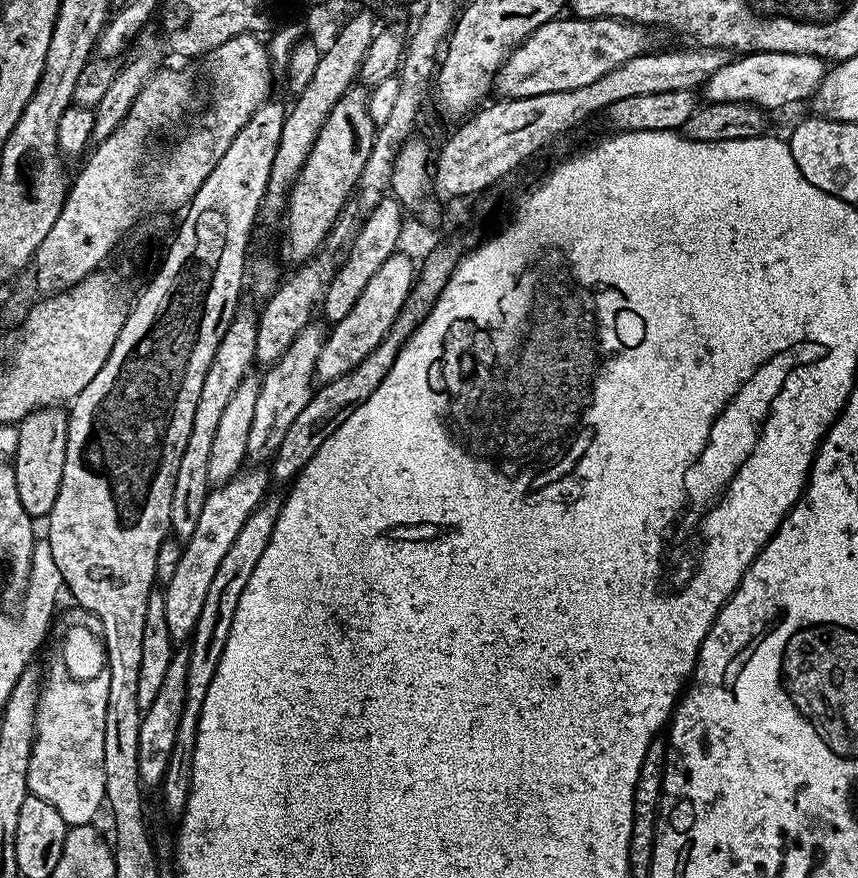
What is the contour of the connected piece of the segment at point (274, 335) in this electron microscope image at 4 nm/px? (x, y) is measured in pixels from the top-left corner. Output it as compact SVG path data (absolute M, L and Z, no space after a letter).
M317 254L311 260L301 263L300 268L289 280L281 279L275 292L263 301L258 315L258 338L256 339L256 360L271 366L286 354L293 338L313 319L312 307L321 303L324 290L332 280L338 267L337 261L330 257Z

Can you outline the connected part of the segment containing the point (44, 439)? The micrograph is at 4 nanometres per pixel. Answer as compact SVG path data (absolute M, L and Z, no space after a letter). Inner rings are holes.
M63 407L40 408L32 412L18 425L18 442L11 461L14 478L18 478L18 499L26 514L33 518L46 518L52 513L54 502L62 482L62 470L66 466L66 438L68 437L68 412Z

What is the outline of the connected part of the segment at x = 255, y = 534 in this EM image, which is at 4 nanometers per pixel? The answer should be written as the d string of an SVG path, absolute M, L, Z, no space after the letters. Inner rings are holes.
M269 491L259 506L242 522L242 530L238 530L238 538L226 550L218 571L210 582L210 590L206 594L206 602L202 602L202 614L198 614L198 622L190 637L188 653L188 677L186 678L186 706L182 706L182 718L178 722L178 738L174 738L174 750L170 754L170 766L164 775L162 793L164 792L164 808L173 818L184 814L184 807L192 785L192 755L194 742L198 734L198 718L202 714L202 702L206 702L206 690L214 680L218 670L218 662L222 662L222 650L226 650L226 638L230 638L230 626L234 623L234 610L238 610L238 598L242 598L242 590L246 590L246 582L250 582L250 574L254 574L254 566L258 566L258 558L262 558L266 546L270 546L270 534L274 534L274 526L278 522L278 514L284 505L284 496Z

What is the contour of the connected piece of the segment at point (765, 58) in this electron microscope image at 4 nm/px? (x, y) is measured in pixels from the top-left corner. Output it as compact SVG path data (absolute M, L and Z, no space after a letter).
M750 52L729 59L726 66L714 70L702 85L707 99L714 103L748 103L760 109L784 108L819 89L824 81L825 61L818 56L797 52Z

